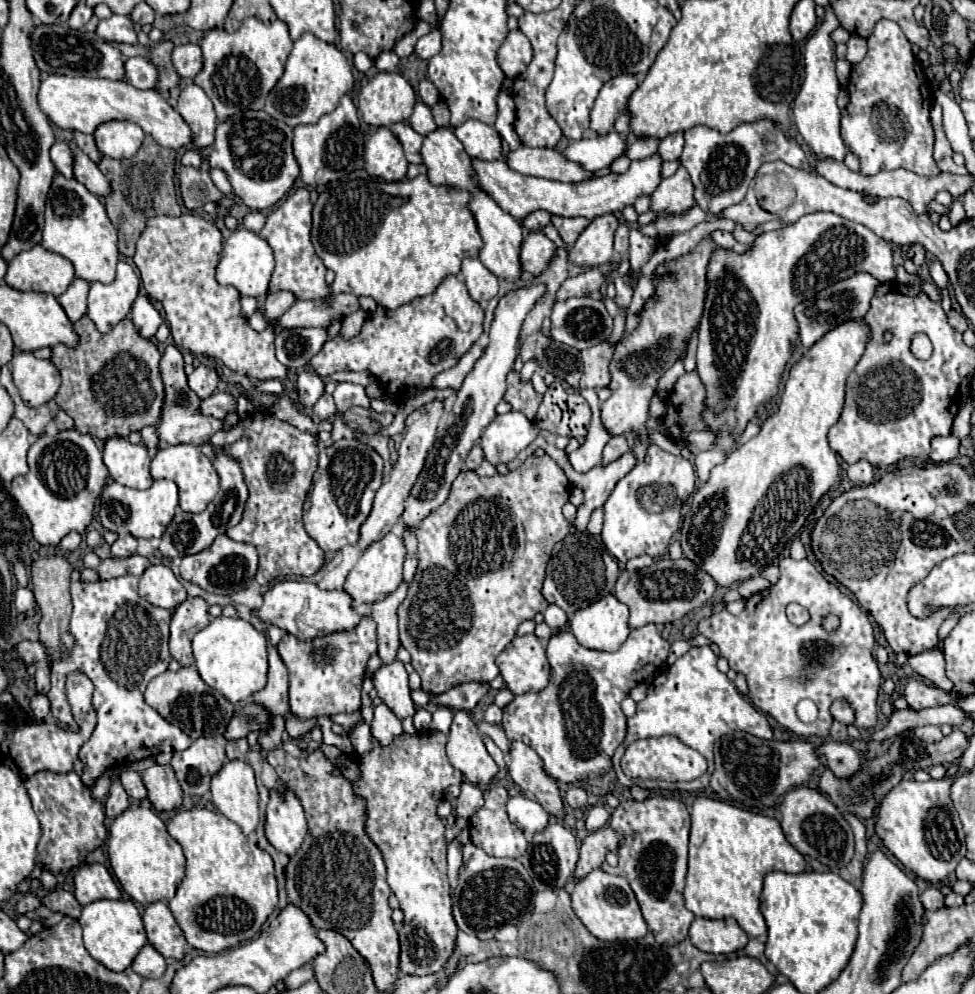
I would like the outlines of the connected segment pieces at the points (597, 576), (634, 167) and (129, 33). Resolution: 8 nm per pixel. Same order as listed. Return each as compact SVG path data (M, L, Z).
M588 532L568 534L562 542L554 546L552 558L546 568L546 580L544 580L542 594L550 604L560 606L570 616L576 610L586 608L592 602L612 594L618 574L620 574L618 562L598 538L594 538Z
M652 154L646 160L632 160L628 172L624 174L606 174L604 178L582 180L576 184L524 176L512 170L504 160L496 160L496 162L474 160L474 170L478 172L478 180L482 180L482 188L486 188L486 192L490 192L490 196L494 196L494 200L498 200L498 204L502 204L502 208L506 208L506 212L510 212L516 220L522 220L534 210L546 210L550 214L566 216L566 218L584 216L588 220L594 220L596 216L602 216L608 212L612 214L622 212L624 206L634 204L638 196L650 196L662 180L660 176L662 158L660 154Z
M112 14L110 18L100 20L96 34L106 42L124 42L124 44L136 44L136 30L128 16Z

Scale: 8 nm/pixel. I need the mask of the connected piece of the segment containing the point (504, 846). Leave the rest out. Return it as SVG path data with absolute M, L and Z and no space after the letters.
M490 786L484 788L484 806L469 819L469 830L471 841L480 846L486 854L496 856L496 858L520 858L526 854L528 842L522 834L522 830L508 820L506 814L506 802L508 802L508 792L502 786Z

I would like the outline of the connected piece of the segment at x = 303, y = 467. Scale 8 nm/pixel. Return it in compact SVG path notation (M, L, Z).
M254 412L244 418L244 436L234 444L216 446L216 450L234 456L250 492L242 520L228 528L226 536L258 548L260 566L256 582L268 586L282 576L314 576L324 564L324 552L304 530L302 504L318 466L316 436L300 432L268 412Z

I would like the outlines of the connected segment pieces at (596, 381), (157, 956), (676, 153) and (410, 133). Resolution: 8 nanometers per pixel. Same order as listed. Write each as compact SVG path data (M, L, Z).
M608 342L582 350L584 374L580 378L580 388L604 388L610 384L608 366L610 366L612 354L614 354L614 348Z
M146 944L136 956L132 970L142 978L160 978L166 970L166 958L152 944Z
M674 132L662 140L658 152L662 152L664 160L678 160L682 154L682 148L684 148L684 134Z
M404 122L400 124L394 124L390 126L390 130L402 140L402 146L404 146L404 154L408 158L410 164L422 164L422 156L420 156L420 148L422 148L422 142L424 142L424 136L414 132L410 126L406 126Z

